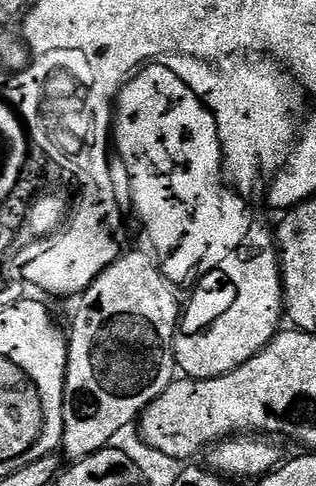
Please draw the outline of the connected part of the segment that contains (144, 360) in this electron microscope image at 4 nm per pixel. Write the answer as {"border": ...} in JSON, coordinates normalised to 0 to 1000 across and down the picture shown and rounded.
{"border":[[[396,519],[370,537],[348,541],[348,549],[335,549],[335,558],[323,558],[323,566],[310,566],[310,574],[297,574],[297,582],[285,582],[278,597],[250,613],[253,630],[241,636],[241,654],[228,660],[228,685],[215,693],[215,761],[203,774],[203,903],[196,909],[196,932],[218,951],[256,949],[272,944],[272,936],[297,936],[313,924],[345,922],[358,914],[354,907],[405,872],[427,868],[443,852],[456,848],[487,821],[500,821],[500,813],[513,813],[513,805],[525,805],[525,796],[544,790],[563,767],[557,747],[554,708],[560,695],[560,675],[573,660],[576,646],[576,611],[554,603],[547,582],[522,570],[506,551],[497,531],[456,521],[405,521]]]}

